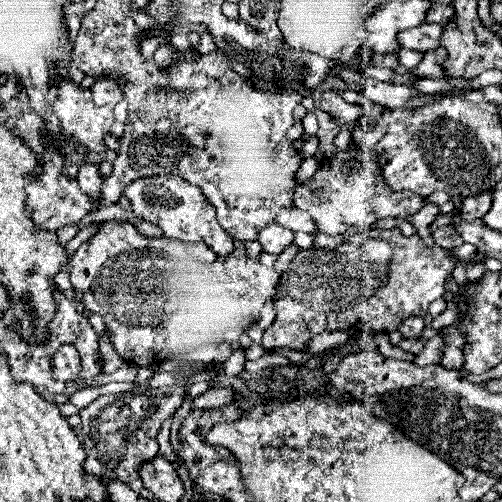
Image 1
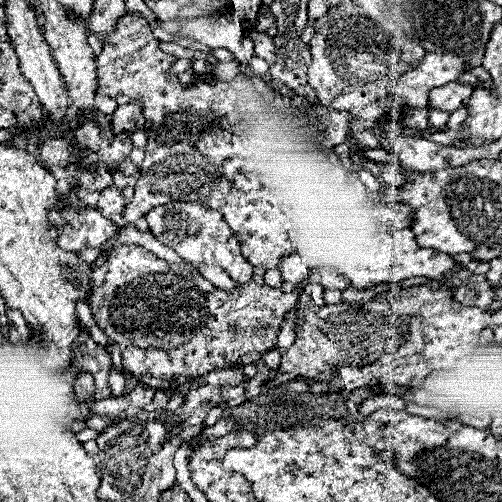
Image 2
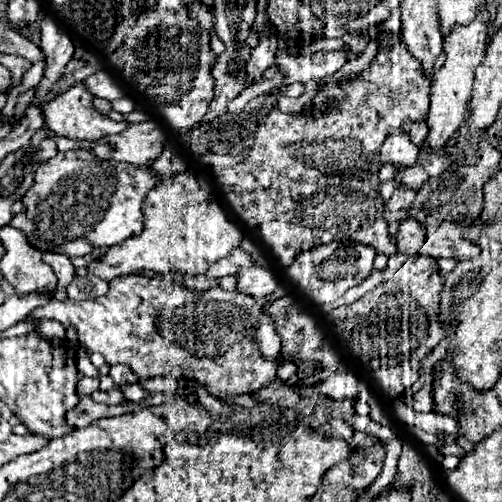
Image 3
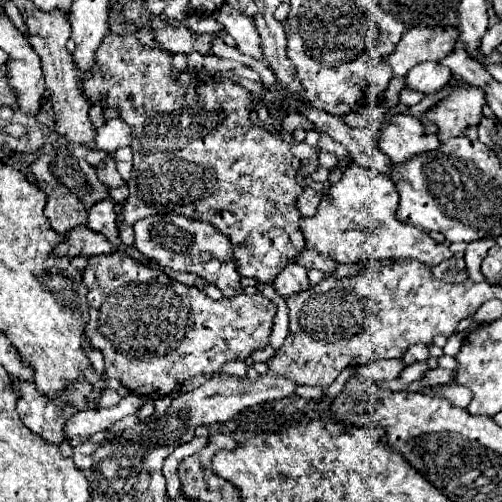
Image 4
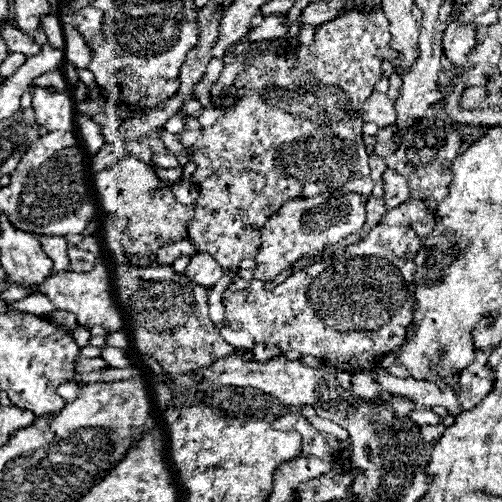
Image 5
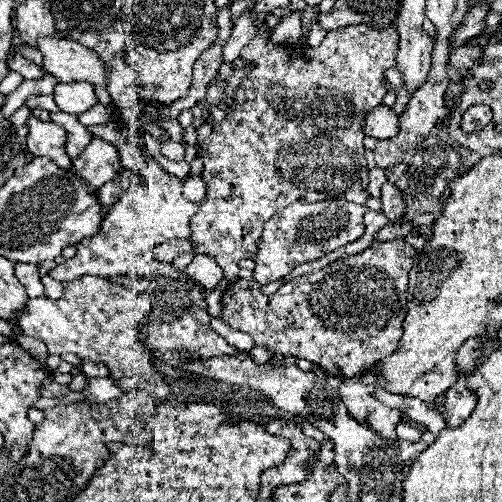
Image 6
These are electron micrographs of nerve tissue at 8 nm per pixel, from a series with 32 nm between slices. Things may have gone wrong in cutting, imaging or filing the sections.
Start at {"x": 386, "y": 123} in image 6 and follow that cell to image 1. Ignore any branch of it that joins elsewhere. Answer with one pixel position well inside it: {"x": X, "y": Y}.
{"x": 107, "y": 92}

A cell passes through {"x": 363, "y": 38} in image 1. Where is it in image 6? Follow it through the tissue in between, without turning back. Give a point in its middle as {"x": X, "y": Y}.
{"x": 65, "y": 60}

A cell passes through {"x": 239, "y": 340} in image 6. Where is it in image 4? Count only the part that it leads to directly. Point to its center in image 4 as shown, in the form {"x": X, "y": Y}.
{"x": 263, "y": 355}

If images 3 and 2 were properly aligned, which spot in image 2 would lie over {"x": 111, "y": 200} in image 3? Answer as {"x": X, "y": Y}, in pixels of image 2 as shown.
{"x": 449, "y": 210}

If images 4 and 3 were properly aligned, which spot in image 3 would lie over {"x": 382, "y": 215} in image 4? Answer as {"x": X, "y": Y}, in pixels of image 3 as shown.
{"x": 156, "y": 226}

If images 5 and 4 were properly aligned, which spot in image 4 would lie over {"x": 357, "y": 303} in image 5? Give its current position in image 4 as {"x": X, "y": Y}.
{"x": 144, "y": 328}

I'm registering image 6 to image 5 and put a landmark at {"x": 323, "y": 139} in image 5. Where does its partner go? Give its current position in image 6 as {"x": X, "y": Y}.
{"x": 325, "y": 146}

